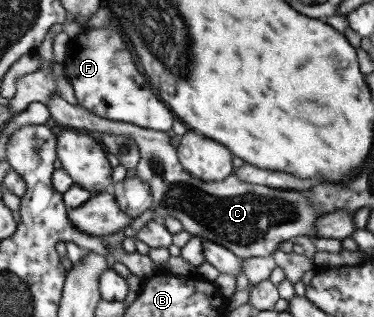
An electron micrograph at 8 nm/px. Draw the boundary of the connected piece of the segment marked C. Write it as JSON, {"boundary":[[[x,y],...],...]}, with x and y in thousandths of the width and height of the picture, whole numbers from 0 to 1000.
{"boundary":[[[150,293],[128,306],[120,334],[134,372],[171,404],[225,404],[326,426],[361,454],[372,505],[358,552],[382,565],[401,596],[406,644],[396,659],[406,662],[409,694],[428,700],[447,681],[471,688],[511,748],[572,763],[642,814],[725,808],[743,770],[783,757],[791,744],[834,744],[840,735],[840,697],[856,675],[829,650],[816,606],[663,580],[636,568],[626,543],[588,574],[540,574],[481,524],[468,470],[455,461],[455,435],[441,416],[267,372],[214,331],[176,325]]]}

